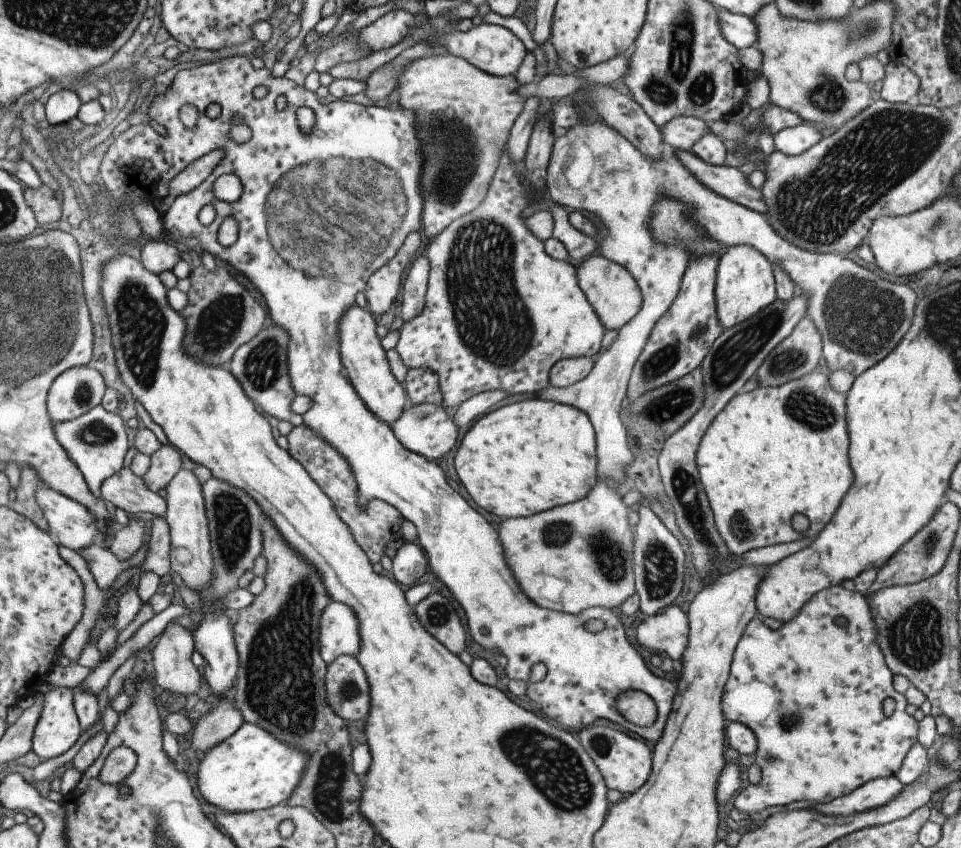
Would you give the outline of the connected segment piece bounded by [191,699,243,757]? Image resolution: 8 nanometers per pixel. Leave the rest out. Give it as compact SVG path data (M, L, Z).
M220 699L214 710L208 711L200 720L194 722L191 733L191 747L199 751L196 754L200 757L212 746L231 736L241 723L243 723L243 719L236 706Z

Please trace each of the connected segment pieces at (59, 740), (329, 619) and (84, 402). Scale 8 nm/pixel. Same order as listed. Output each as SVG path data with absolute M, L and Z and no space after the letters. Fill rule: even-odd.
M41 684L35 692L45 696L41 718L34 734L32 750L41 760L51 760L63 756L69 750L79 734L80 724L75 718L73 692L65 687L53 687Z
M331 600L323 607L318 620L318 645L325 664L339 655L357 654L360 636L356 615L350 607Z
M71 367L53 383L48 411L55 423L76 419L100 404L106 382L97 369Z

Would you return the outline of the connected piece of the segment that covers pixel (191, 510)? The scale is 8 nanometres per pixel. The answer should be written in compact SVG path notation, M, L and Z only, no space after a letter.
M179 468L165 489L166 520L170 536L169 573L181 578L183 584L199 593L214 578L213 557L209 542L202 486L190 470Z

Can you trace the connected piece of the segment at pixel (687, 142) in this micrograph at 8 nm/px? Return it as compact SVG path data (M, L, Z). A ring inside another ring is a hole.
M675 117L668 120L660 129L665 146L671 150L690 148L706 133L712 134L707 123L695 117Z

